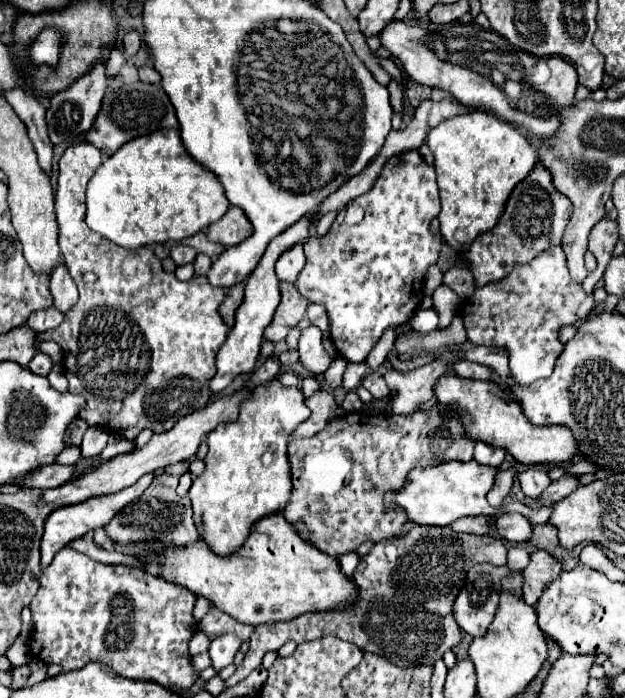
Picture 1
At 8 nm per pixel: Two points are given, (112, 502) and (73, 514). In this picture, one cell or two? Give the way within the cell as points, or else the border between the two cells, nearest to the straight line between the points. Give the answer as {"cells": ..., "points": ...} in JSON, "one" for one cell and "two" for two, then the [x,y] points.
{"cells":"one","points":[[92,516]]}

